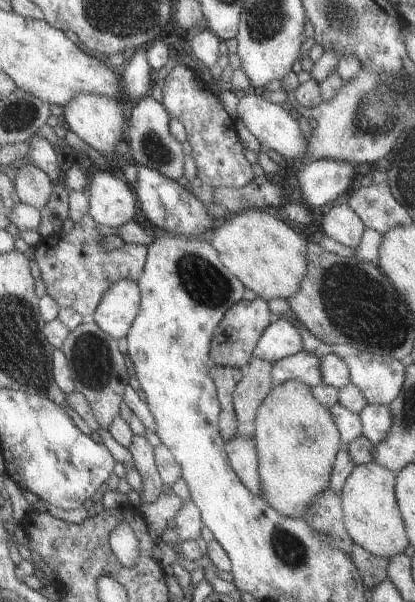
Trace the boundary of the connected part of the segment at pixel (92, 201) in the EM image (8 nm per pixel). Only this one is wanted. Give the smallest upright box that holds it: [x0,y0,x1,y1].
[87,169,136,228]

